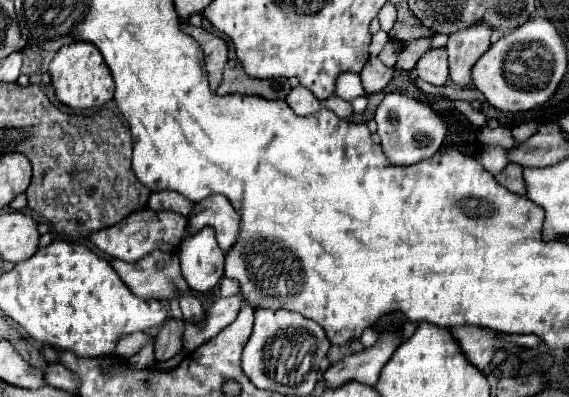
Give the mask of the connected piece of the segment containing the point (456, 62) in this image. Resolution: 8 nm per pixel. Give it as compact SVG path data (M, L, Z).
M473 24L465 30L459 30L449 36L447 44L447 54L449 54L449 70L451 70L451 80L467 88L473 84L471 80L471 68L475 66L477 58L489 50L491 30L485 24Z

